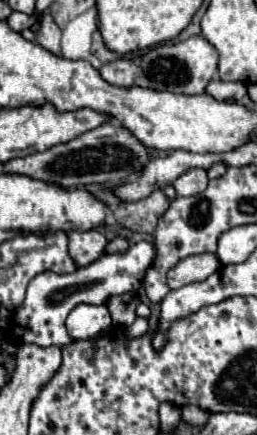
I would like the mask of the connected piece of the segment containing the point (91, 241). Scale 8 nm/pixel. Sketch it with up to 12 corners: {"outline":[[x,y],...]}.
{"outline":[[71,231],[69,255],[77,267],[105,253],[101,231]]}

